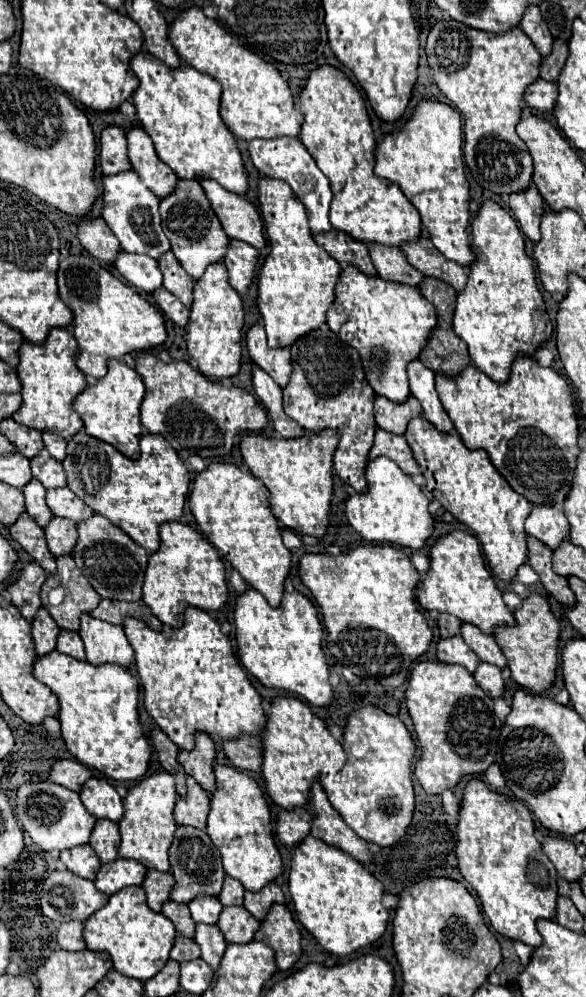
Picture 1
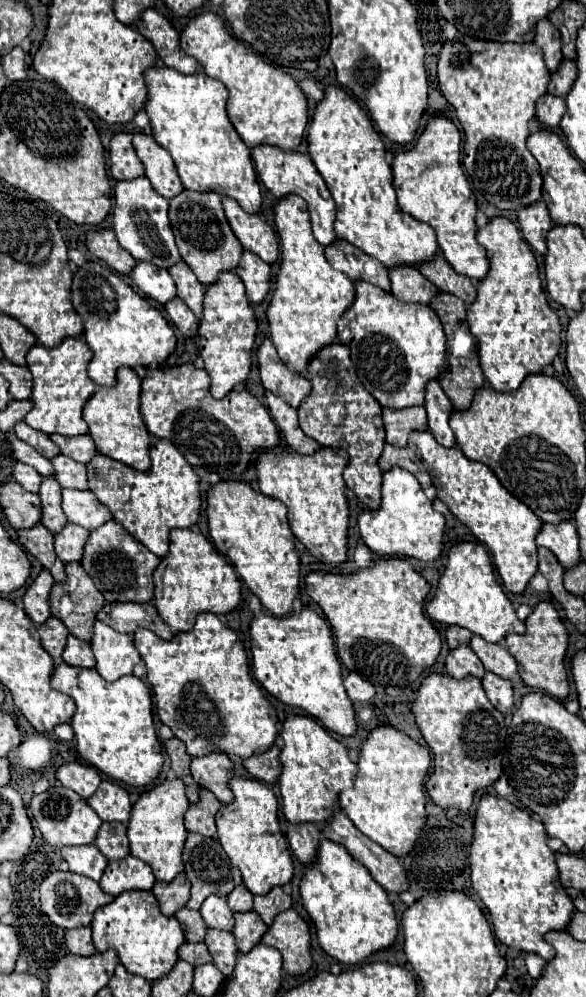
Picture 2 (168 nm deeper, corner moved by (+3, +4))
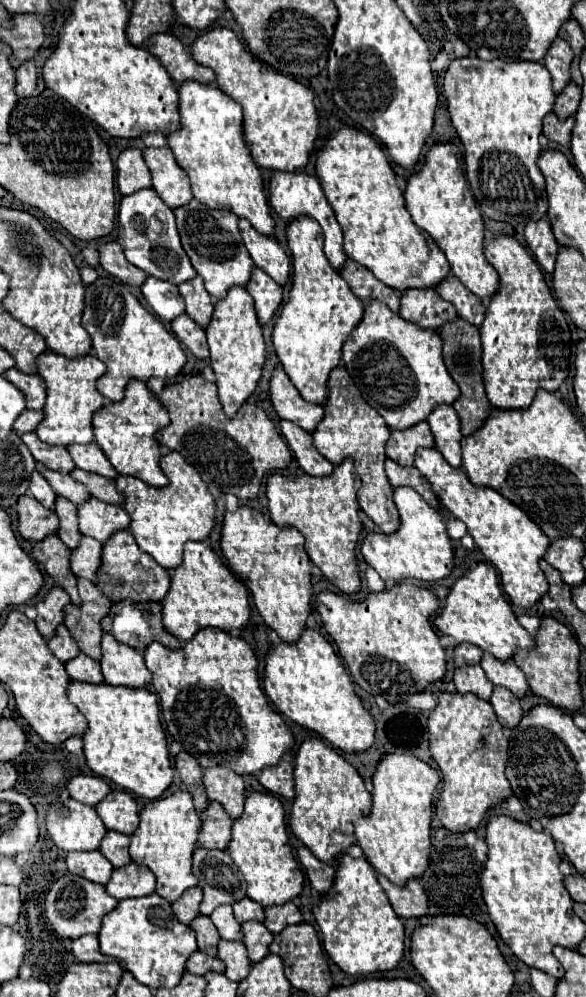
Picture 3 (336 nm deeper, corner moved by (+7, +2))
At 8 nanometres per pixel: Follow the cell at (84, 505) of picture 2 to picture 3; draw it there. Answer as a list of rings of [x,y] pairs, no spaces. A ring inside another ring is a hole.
[[[94,497],[76,505],[76,511],[80,533],[94,537],[100,543],[104,543],[114,531],[128,529],[130,525],[130,517],[122,505],[108,505]]]

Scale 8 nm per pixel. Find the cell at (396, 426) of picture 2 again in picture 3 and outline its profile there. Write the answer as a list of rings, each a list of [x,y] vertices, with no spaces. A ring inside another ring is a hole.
[[[426,421],[414,425],[414,429],[390,431],[390,441],[386,445],[386,455],[400,465],[412,465],[418,447],[432,447],[434,437]]]

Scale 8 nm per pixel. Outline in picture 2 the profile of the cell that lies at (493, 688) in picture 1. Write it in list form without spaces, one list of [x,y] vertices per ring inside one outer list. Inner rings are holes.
[[[486,671],[484,679],[482,679],[482,687],[488,695],[488,699],[492,701],[492,705],[500,711],[500,713],[512,713],[514,711],[514,693],[512,693],[512,683]]]

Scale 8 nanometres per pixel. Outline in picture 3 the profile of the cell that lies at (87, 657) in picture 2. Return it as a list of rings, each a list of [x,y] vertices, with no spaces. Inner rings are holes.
[[[84,653],[74,657],[74,661],[66,661],[64,667],[74,681],[84,681],[84,683],[102,683],[104,681],[102,671],[100,671],[100,663],[86,657]]]

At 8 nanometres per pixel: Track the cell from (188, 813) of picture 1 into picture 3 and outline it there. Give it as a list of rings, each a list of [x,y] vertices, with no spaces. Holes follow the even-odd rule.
[[[210,801],[208,809],[200,813],[202,829],[198,835],[198,845],[206,849],[226,849],[230,841],[232,819],[216,801]]]

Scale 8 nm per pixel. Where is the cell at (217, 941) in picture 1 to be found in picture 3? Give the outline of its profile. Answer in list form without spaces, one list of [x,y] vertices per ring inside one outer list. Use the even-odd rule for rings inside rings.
[[[218,941],[218,957],[226,963],[224,975],[232,981],[242,981],[250,971],[250,959],[242,941]]]

